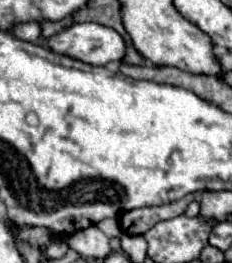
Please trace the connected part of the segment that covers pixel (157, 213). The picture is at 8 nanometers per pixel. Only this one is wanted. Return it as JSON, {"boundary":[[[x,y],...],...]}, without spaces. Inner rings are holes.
{"boundary":[[[187,195],[185,199],[179,199],[177,203],[169,203],[161,207],[143,207],[141,211],[129,211],[129,213],[125,211],[125,215],[121,215],[121,227],[129,235],[143,235],[159,221],[183,215],[191,201],[193,201],[193,195]]]}

